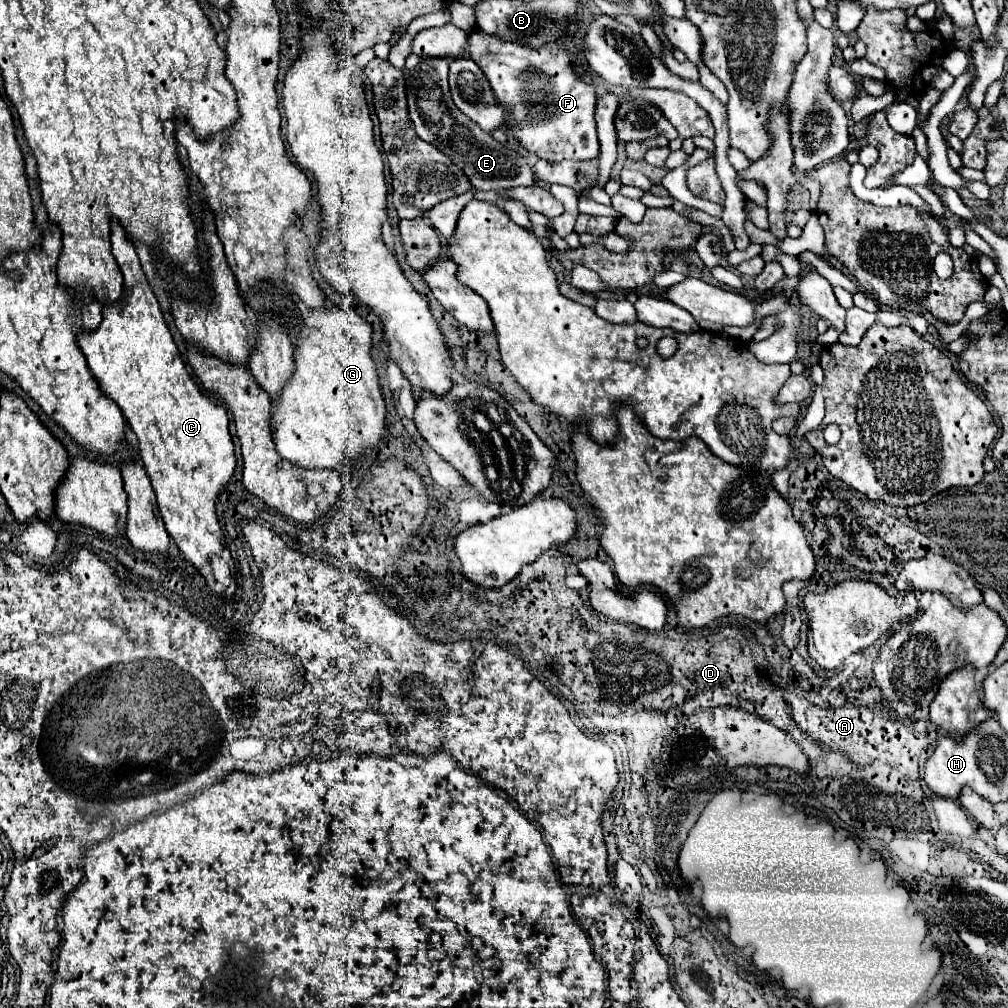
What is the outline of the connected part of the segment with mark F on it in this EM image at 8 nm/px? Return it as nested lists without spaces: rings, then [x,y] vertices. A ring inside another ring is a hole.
[[[475,28],[469,32],[469,54],[471,60],[483,70],[487,76],[495,100],[505,108],[505,124],[513,132],[515,140],[531,154],[543,160],[593,160],[599,156],[599,140],[595,132],[595,88],[583,82],[573,70],[573,54],[563,42],[549,42],[549,46],[541,46],[541,50],[529,50],[529,46],[519,46],[515,42],[503,42],[493,34],[483,34],[483,30]]]

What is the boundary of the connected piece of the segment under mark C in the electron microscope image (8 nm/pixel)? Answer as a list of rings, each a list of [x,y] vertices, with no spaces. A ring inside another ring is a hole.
[[[111,218],[111,244],[125,280],[123,296],[103,308],[103,322],[97,330],[83,330],[83,334],[79,334],[79,348],[101,384],[101,390],[115,400],[139,440],[139,454],[155,490],[159,514],[167,532],[183,556],[203,574],[209,588],[231,598],[235,594],[235,580],[231,586],[219,588],[213,580],[209,558],[209,554],[219,554],[233,566],[215,512],[217,496],[235,472],[227,412],[223,404],[207,396],[189,376],[163,320],[157,298],[149,288],[135,246],[117,218]]]

